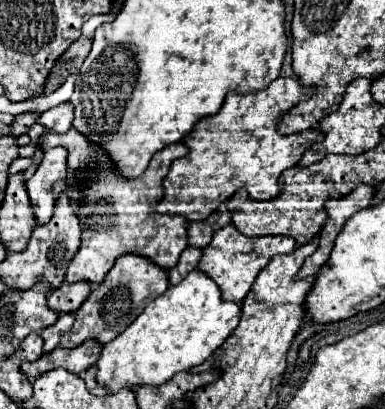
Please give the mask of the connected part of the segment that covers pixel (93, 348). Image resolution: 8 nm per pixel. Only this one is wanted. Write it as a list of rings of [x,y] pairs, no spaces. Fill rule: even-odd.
[[[84,342],[78,348],[66,350],[66,348],[56,348],[50,354],[44,354],[40,360],[36,362],[24,362],[20,372],[24,372],[28,376],[28,380],[36,380],[42,372],[50,372],[54,368],[66,368],[72,374],[82,374],[84,370],[88,370],[92,364],[98,362],[102,346],[98,342]]]

